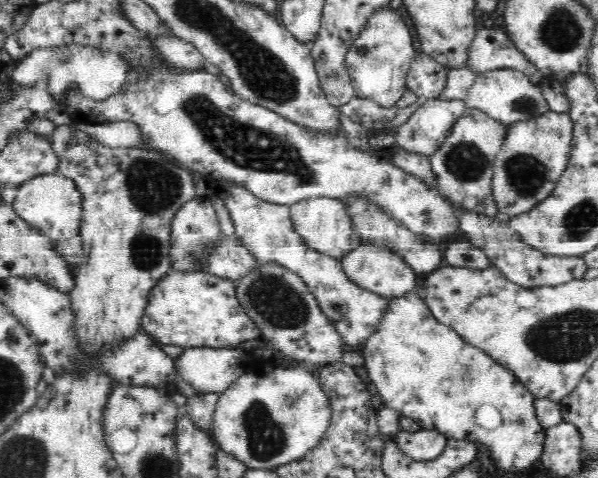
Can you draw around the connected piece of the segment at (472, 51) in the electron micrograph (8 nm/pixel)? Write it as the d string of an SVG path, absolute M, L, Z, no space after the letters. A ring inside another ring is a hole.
M478 29L466 49L465 63L475 74L509 69L526 75L536 85L539 85L539 81L548 79L502 29Z

